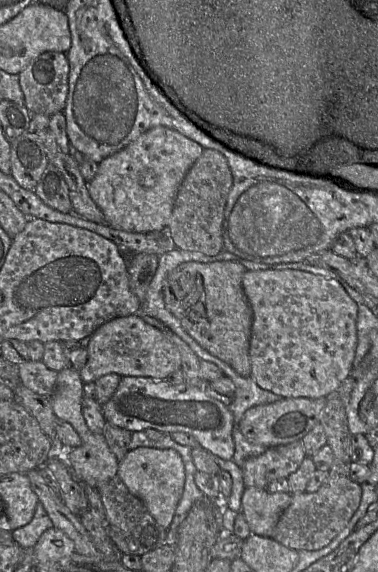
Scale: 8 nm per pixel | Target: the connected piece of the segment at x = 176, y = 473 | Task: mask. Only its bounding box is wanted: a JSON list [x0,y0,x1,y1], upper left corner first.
[117,447,185,530]

